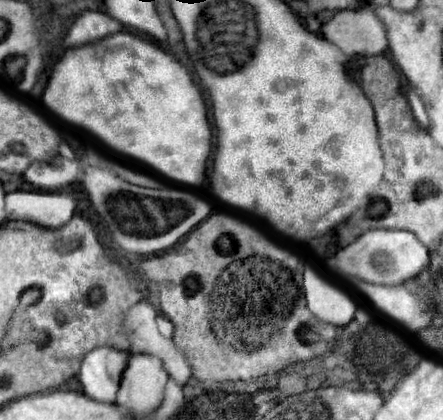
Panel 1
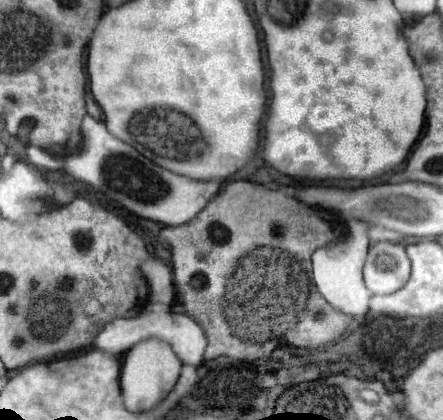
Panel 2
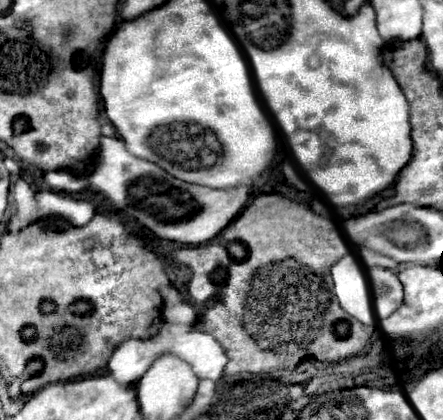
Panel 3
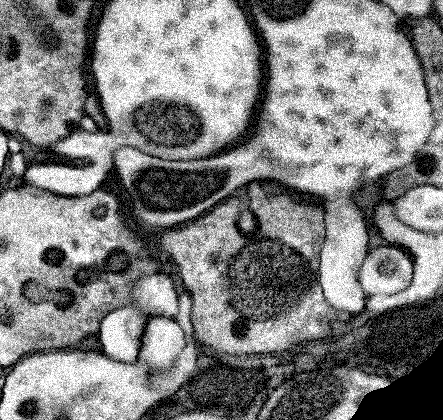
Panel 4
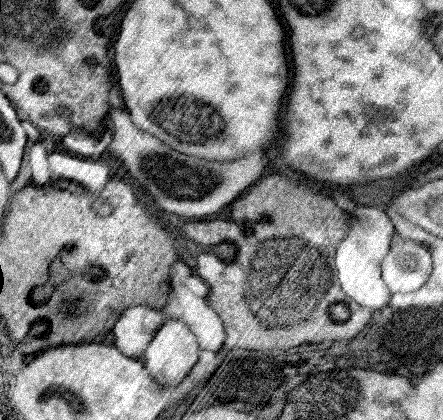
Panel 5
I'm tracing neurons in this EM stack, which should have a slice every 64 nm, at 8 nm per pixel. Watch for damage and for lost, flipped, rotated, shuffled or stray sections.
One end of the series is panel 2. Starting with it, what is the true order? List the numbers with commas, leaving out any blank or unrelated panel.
2, 3, 5, 1, 4

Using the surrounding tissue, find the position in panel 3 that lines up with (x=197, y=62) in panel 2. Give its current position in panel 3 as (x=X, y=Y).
(x=217, y=78)

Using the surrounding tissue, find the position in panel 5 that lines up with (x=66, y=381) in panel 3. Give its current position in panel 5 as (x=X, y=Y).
(x=70, y=345)

